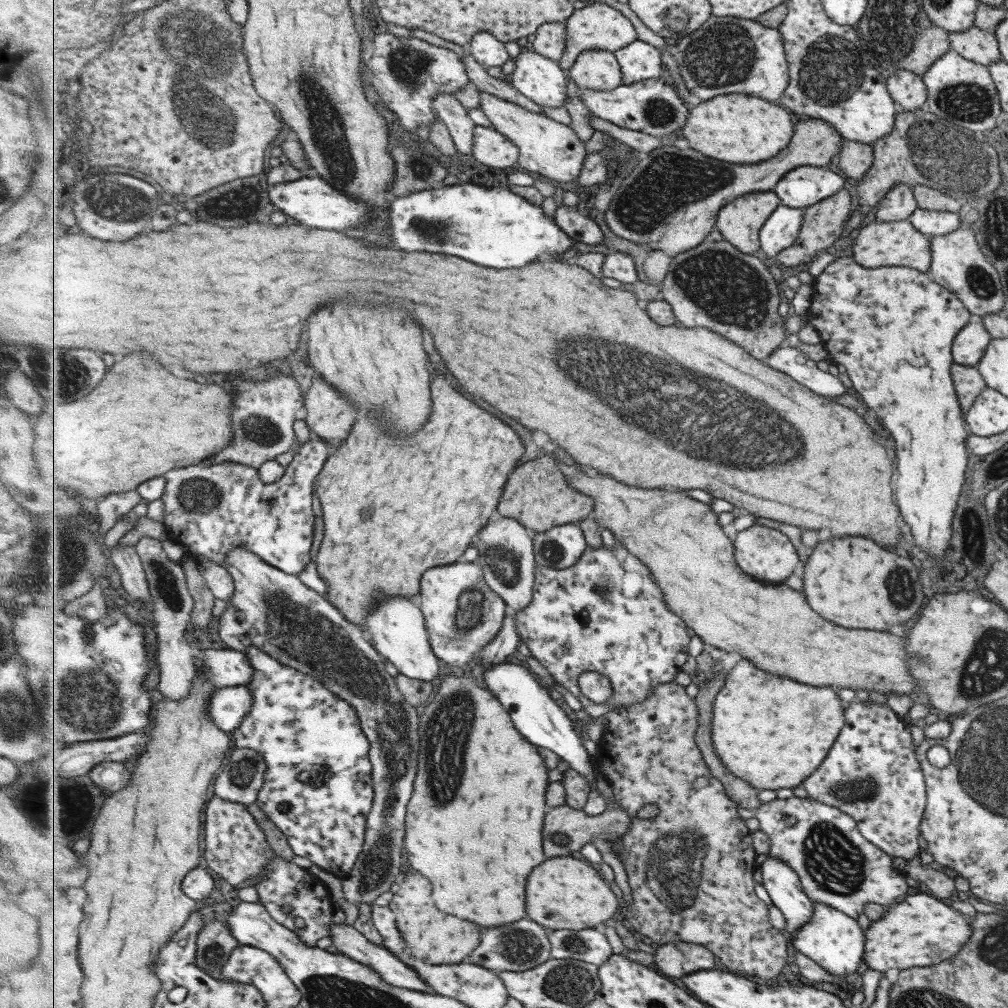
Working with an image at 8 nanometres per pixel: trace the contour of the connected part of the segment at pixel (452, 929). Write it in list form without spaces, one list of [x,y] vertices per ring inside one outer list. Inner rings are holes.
[[[404,875],[399,891],[394,894],[389,908],[396,914],[398,929],[407,936],[408,949],[413,956],[436,965],[458,965],[467,962],[481,945],[479,926],[451,914],[441,912],[433,900],[433,886],[425,876]]]

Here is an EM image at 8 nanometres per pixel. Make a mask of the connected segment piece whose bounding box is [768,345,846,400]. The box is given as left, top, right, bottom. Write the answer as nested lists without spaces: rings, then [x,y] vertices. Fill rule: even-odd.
[[[782,345],[768,358],[768,365],[792,376],[811,389],[811,392],[829,400],[845,393],[846,388],[839,377],[831,376],[828,371],[821,372],[799,347]]]

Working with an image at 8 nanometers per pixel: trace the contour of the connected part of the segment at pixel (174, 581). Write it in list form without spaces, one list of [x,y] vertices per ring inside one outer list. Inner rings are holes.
[[[144,536],[135,545],[141,557],[150,586],[154,611],[154,630],[159,638],[157,652],[158,664],[161,669],[161,683],[157,689],[158,696],[165,696],[174,701],[184,699],[191,694],[193,680],[197,676],[196,655],[198,649],[185,639],[185,630],[191,622],[194,612],[194,598],[188,589],[186,570],[182,562],[173,562],[163,541],[152,536]]]

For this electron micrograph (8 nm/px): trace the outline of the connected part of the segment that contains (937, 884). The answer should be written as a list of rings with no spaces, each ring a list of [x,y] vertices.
[[[918,857],[907,861],[904,864],[902,872],[905,876],[909,876],[913,880],[921,882],[921,884],[925,884],[929,889],[928,892],[934,898],[948,898],[955,890],[952,878],[947,877],[943,872],[931,868],[923,868],[922,864],[919,863]]]

